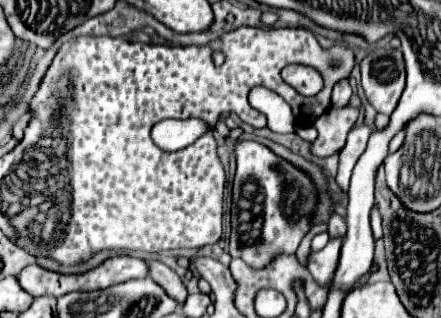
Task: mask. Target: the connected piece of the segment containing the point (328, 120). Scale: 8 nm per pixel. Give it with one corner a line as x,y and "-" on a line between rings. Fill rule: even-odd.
345,106
345,108
333,108
319,120
315,120
313,125
317,128
319,136
315,142
311,142
311,154
317,158
327,158
335,152
341,152
349,130
357,122
357,116
359,108

